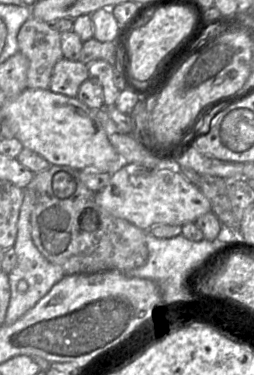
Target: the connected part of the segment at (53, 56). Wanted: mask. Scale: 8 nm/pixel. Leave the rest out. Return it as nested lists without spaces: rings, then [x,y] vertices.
[[[29,18],[17,36],[18,51],[29,60],[27,88],[50,90],[50,80],[55,64],[64,58],[61,33],[44,21]]]

